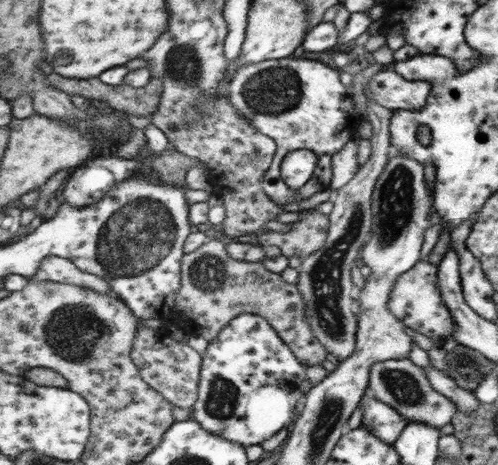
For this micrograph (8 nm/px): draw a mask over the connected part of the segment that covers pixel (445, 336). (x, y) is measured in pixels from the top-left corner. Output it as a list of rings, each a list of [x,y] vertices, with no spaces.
[[[428,260],[418,261],[396,282],[393,287],[388,309],[407,327],[431,338],[437,344],[446,340],[454,340],[454,322],[450,318],[448,308],[444,306],[437,290],[437,266]]]

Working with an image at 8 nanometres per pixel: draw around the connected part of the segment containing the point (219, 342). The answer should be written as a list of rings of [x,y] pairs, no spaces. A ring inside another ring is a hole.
[[[244,313],[233,318],[221,328],[218,336],[209,341],[204,354],[206,366],[201,366],[202,398],[197,398],[192,408],[192,419],[210,433],[242,446],[260,445],[274,433],[291,427],[297,417],[296,402],[313,387],[306,374],[307,366],[298,361],[290,347],[261,315]]]

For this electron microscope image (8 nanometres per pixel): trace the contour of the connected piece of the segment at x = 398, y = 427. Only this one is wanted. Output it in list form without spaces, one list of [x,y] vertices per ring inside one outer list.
[[[370,390],[362,395],[362,400],[357,408],[362,410],[361,428],[368,430],[378,440],[382,440],[390,446],[393,446],[394,442],[398,440],[398,436],[408,424],[402,414],[398,414],[398,410],[394,410],[385,402],[380,402]]]

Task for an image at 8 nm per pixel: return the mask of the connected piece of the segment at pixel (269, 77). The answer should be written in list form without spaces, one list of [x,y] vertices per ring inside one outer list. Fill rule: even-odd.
[[[297,53],[242,65],[229,82],[230,98],[242,117],[249,119],[277,144],[275,158],[263,182],[266,195],[275,204],[299,203],[300,198],[311,197],[331,187],[331,159],[354,138],[363,120],[354,108],[350,91],[340,80],[340,69],[313,59],[300,59]],[[302,149],[314,152],[318,156],[318,165],[307,184],[291,190],[282,180],[281,162],[286,154]]]

